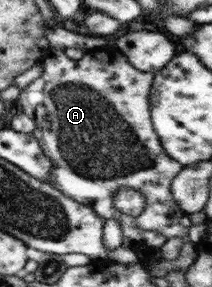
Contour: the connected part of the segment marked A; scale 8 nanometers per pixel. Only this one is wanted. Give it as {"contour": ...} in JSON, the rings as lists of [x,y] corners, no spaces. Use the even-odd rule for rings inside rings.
{"contour":[[[113,44],[86,51],[86,55],[79,61],[70,59],[65,54],[64,50],[52,48],[42,62],[43,74],[21,90],[18,105],[22,105],[22,111],[35,121],[35,130],[32,135],[38,140],[38,143],[42,145],[46,157],[50,157],[50,161],[54,163],[54,169],[51,173],[51,181],[54,181],[54,187],[64,195],[67,195],[70,199],[91,207],[102,219],[117,219],[120,222],[123,231],[122,246],[125,248],[130,248],[136,251],[138,247],[144,246],[146,243],[143,241],[143,231],[159,231],[164,237],[167,237],[167,239],[172,239],[172,237],[182,237],[186,242],[190,241],[189,229],[191,228],[192,223],[188,218],[188,214],[185,211],[182,211],[182,208],[176,203],[176,200],[171,193],[172,180],[178,173],[180,173],[180,171],[182,171],[183,166],[177,161],[174,161],[174,159],[164,151],[160,138],[154,131],[154,126],[152,125],[150,113],[152,108],[150,107],[149,95],[151,94],[153,77],[155,74],[153,72],[138,71]],[[124,187],[140,191],[146,196],[146,205],[144,205],[144,209],[138,217],[126,215],[114,205],[114,194],[116,194],[120,188]]]}

